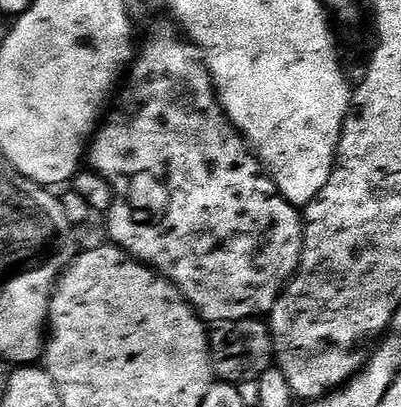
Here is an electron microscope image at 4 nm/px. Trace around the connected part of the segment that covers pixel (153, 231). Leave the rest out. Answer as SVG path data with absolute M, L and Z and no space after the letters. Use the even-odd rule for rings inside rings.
M165 22L166 24L158 24L150 32L150 37L146 40L146 45L141 45L140 51L137 53L136 59L131 63L128 69L128 79L125 81L124 87L121 89L120 95L117 97L118 109L114 113L105 117L104 123L99 127L98 131L94 134L94 139L88 149L88 164L95 172L99 172L102 177L106 179L108 183L114 188L114 205L110 208L108 213L108 219L110 219L110 236L109 239L113 241L115 245L128 253L129 256L133 256L135 260L138 260L141 264L146 264L150 268L153 268L155 272L160 276L166 277L167 280L179 288L182 292L183 298L190 303L195 312L202 317L203 321L207 325L213 326L215 324L223 324L224 322L236 322L237 320L252 320L255 318L262 318L269 314L270 311L276 306L276 302L282 296L283 290L289 284L295 272L298 271L298 263L302 260L302 247L304 246L304 216L301 211L295 205L287 202L286 199L280 194L278 187L274 185L274 180L269 176L266 169L262 167L261 160L252 151L249 144L246 142L246 137L235 128L233 122L226 116L225 110L222 109L221 104L218 103L218 93L214 91L214 80L210 77L210 71L206 68L206 62L202 55L202 52L194 44L191 44L189 40L183 38L180 35L179 29L175 27L173 23Z

